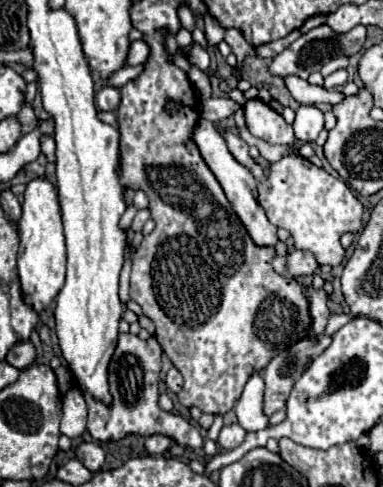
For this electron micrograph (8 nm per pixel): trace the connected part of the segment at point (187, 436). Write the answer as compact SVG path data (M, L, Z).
M131 333L119 335L119 345L109 365L109 385L111 385L113 405L107 407L101 401L95 401L89 393L83 393L89 405L87 431L91 433L93 439L117 441L129 433L135 433L135 435L163 433L175 439L179 445L185 445L191 449L197 449L203 445L203 437L197 427L193 427L189 421L185 421L179 415L165 413L157 405L157 399L159 399L157 381L159 381L159 371L161 371L161 353L163 351L157 339L153 337L149 337L147 341L141 341L137 335L131 335Z

